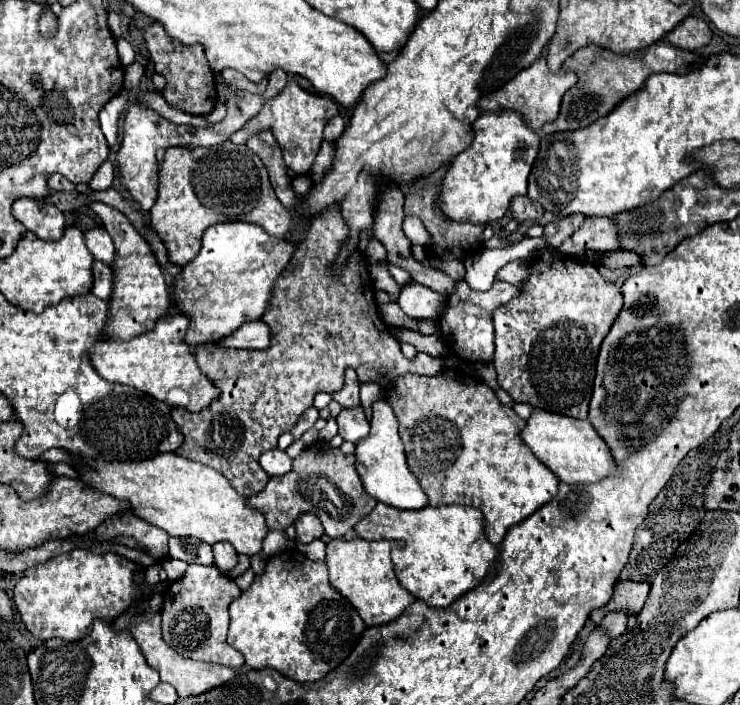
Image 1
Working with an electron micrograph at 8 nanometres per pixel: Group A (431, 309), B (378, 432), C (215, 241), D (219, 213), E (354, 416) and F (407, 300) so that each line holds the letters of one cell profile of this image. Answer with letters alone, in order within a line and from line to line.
A F
B
C
D
E

